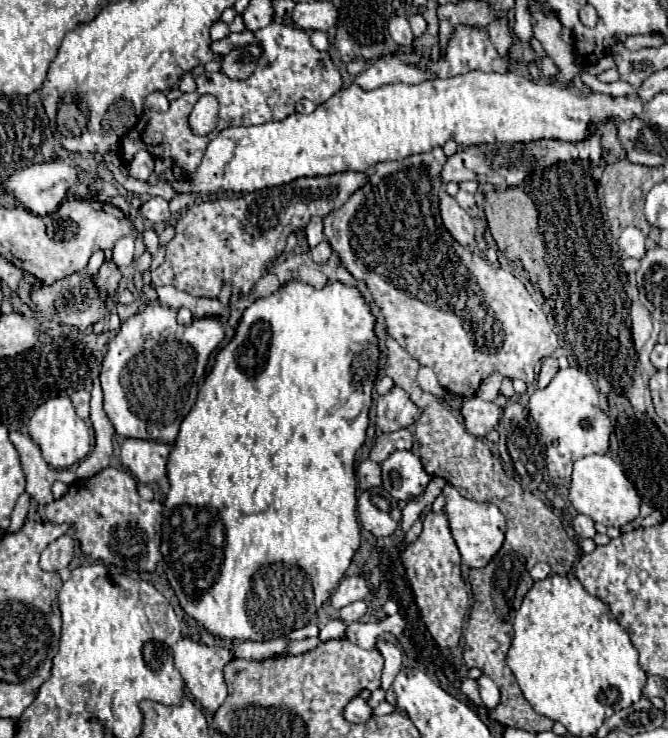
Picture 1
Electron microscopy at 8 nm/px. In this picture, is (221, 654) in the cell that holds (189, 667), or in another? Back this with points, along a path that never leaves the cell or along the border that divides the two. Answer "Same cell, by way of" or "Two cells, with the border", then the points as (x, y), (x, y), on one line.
Same cell, by way of (189, 660)

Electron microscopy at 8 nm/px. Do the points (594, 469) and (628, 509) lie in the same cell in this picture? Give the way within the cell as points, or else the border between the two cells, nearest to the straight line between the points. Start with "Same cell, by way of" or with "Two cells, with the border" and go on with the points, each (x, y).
Same cell, by way of (605, 495)

